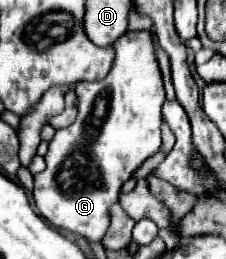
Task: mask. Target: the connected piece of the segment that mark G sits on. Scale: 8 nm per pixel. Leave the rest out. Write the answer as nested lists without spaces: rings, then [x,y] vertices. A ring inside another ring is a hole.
[[[126,31],[114,43],[114,63],[110,73],[102,81],[78,83],[74,87],[78,95],[78,117],[66,127],[58,129],[50,141],[46,153],[46,169],[34,175],[34,203],[40,215],[54,227],[64,231],[74,231],[88,239],[100,241],[108,229],[108,209],[118,201],[122,185],[136,173],[136,169],[162,147],[160,125],[162,125],[162,103],[164,103],[164,85],[154,55],[154,35],[152,31]]]

